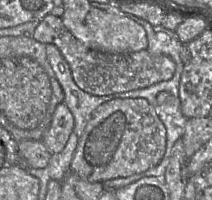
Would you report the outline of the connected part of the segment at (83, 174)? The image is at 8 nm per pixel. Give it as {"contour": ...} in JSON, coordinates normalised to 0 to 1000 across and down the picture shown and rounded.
{"contour":[[[547,490],[462,530],[434,565],[335,810],[330,860],[415,910],[604,885],[684,860],[764,800],[783,645],[722,535],[675,490]]]}

